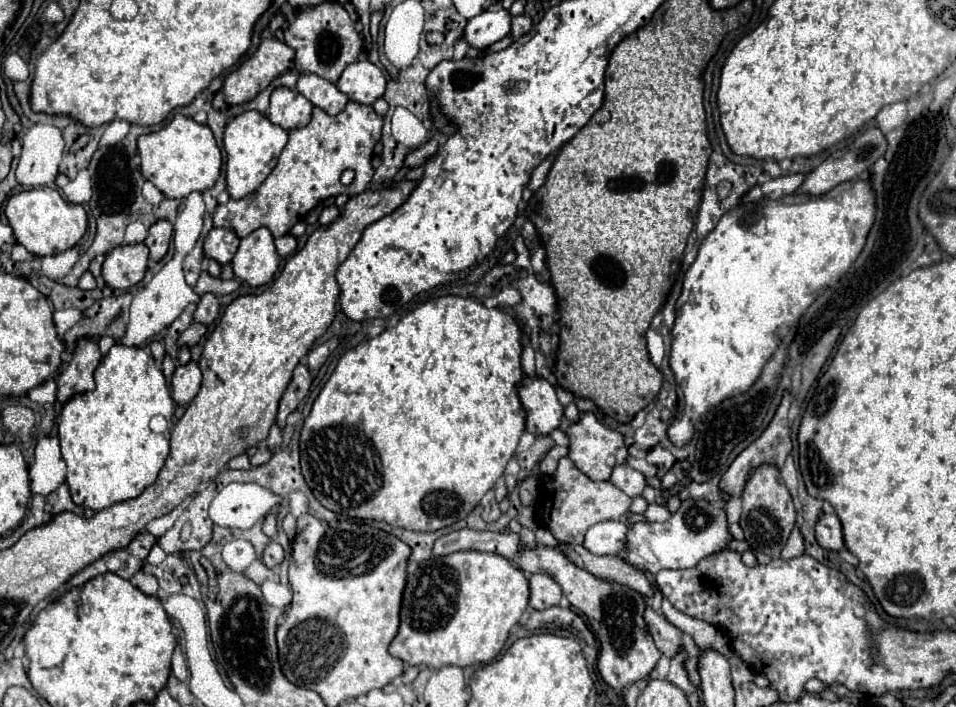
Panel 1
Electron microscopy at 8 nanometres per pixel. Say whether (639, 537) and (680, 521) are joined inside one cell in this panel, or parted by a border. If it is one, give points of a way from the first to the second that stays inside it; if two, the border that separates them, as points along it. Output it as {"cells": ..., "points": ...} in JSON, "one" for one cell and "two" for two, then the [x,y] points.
{"cells":"one","points":[[662,540]]}

